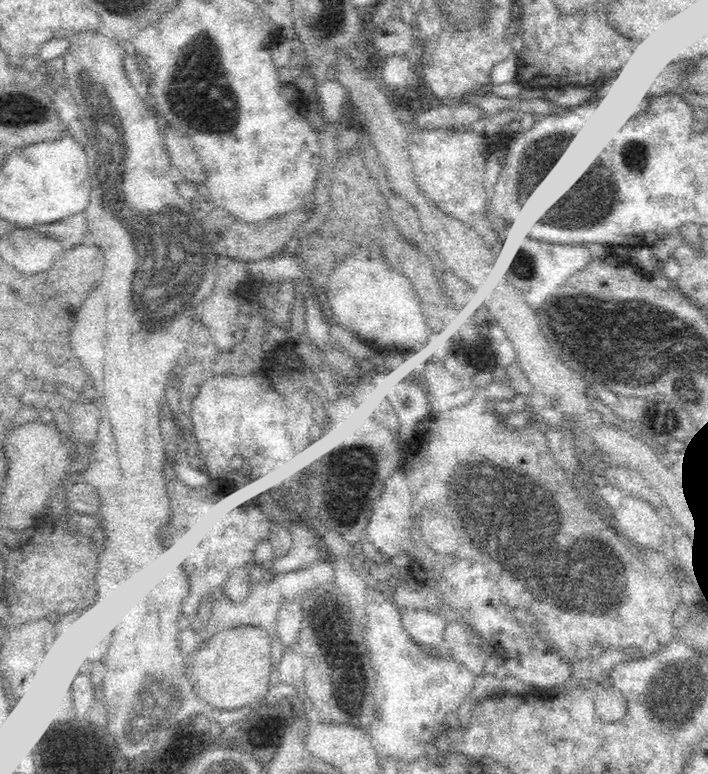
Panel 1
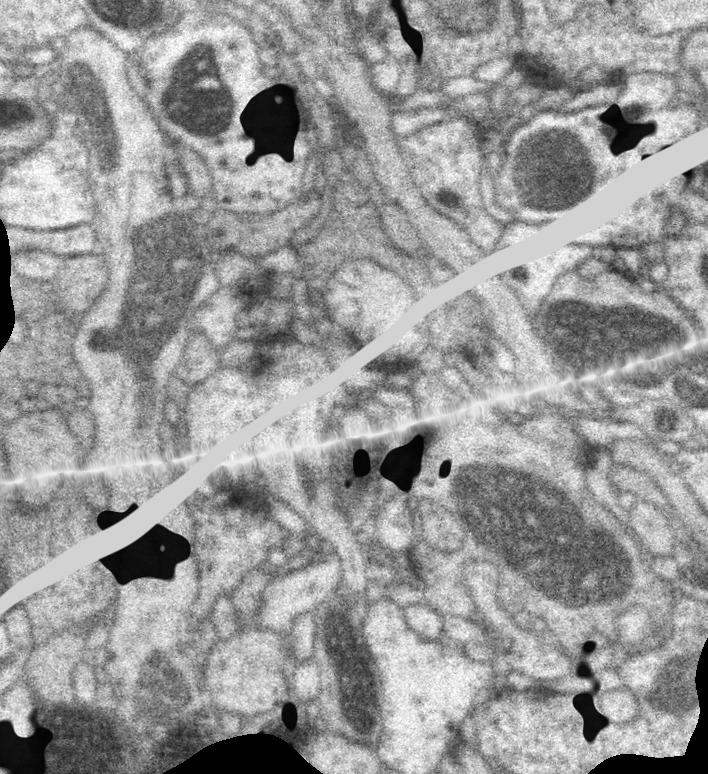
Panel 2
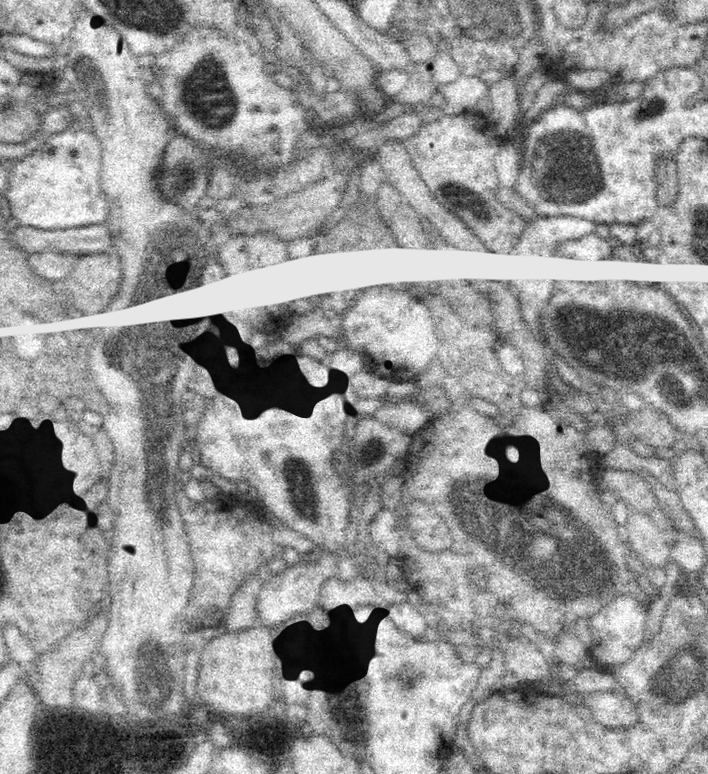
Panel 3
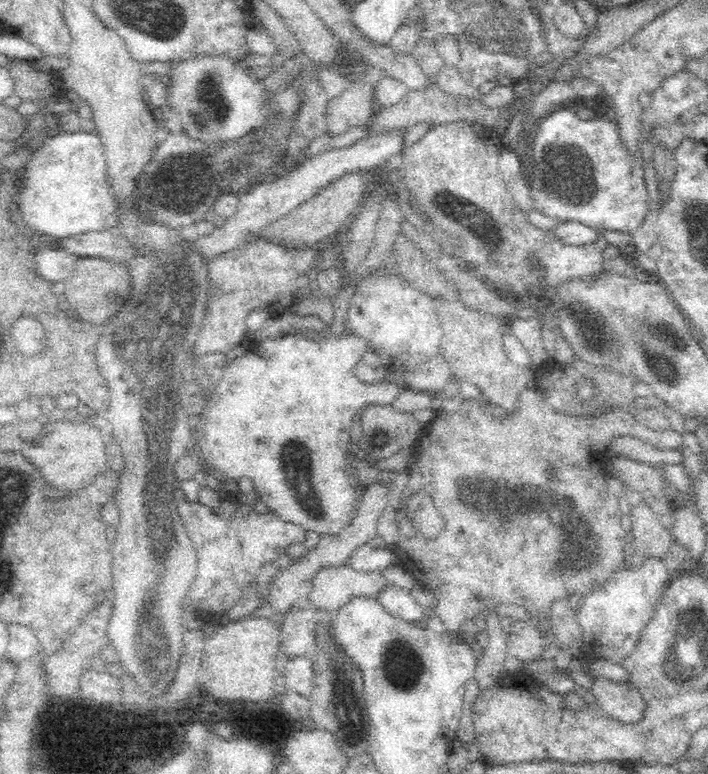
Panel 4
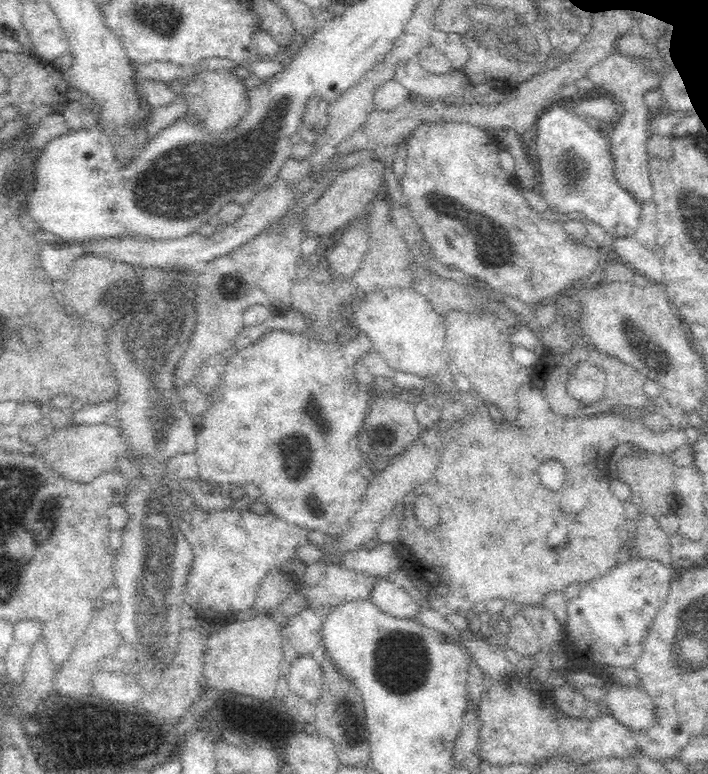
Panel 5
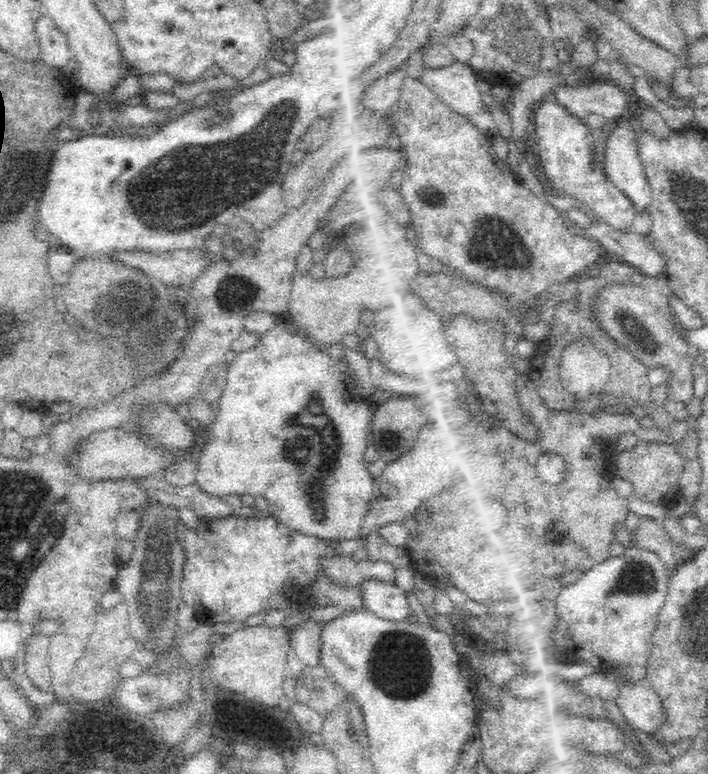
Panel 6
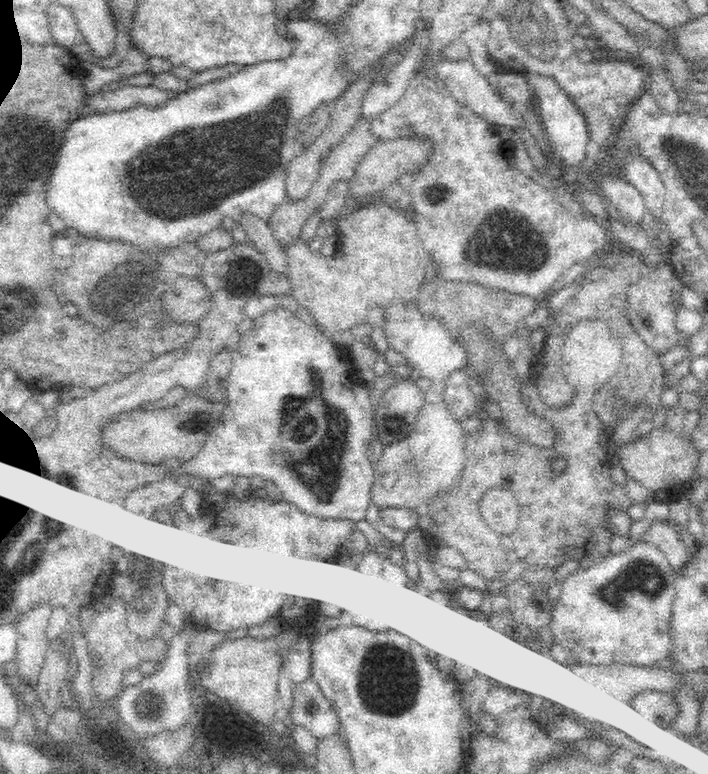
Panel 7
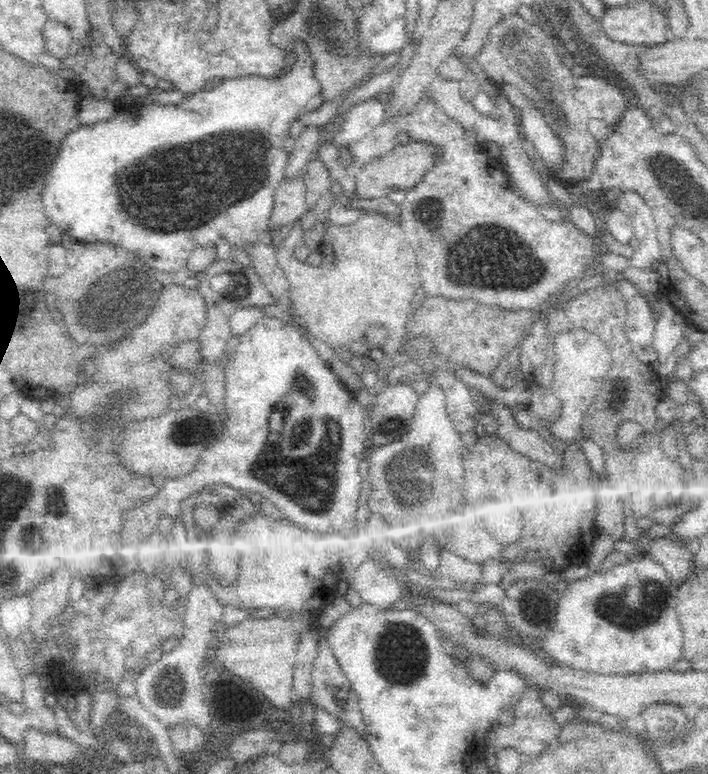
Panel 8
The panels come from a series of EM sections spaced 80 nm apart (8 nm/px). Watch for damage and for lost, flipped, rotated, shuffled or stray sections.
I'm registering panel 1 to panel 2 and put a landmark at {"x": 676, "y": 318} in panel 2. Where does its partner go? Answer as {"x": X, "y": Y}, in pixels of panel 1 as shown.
{"x": 686, "y": 315}

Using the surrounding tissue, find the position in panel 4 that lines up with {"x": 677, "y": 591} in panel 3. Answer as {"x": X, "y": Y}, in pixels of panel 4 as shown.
{"x": 676, "y": 578}

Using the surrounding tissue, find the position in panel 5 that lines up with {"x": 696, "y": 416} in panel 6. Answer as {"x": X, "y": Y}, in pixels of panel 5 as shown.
{"x": 698, "y": 423}

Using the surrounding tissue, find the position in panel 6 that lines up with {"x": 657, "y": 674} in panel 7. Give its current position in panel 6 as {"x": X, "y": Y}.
{"x": 651, "y": 676}

